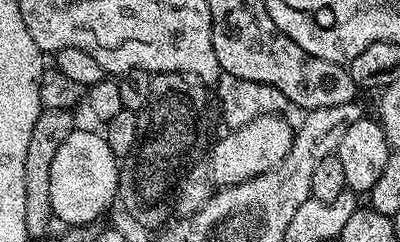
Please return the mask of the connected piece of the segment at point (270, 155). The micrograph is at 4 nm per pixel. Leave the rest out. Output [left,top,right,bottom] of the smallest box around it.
[212,115,294,186]

